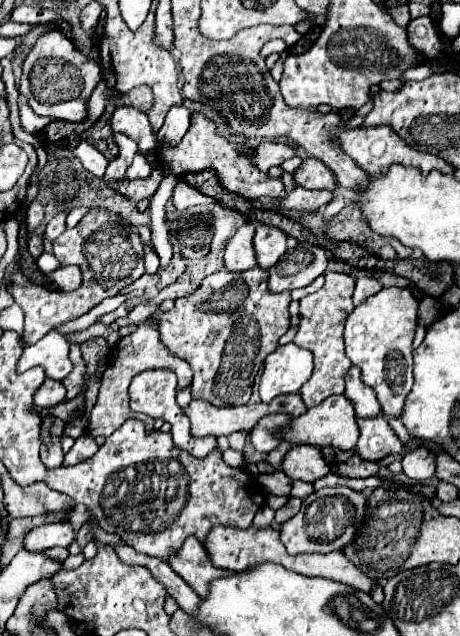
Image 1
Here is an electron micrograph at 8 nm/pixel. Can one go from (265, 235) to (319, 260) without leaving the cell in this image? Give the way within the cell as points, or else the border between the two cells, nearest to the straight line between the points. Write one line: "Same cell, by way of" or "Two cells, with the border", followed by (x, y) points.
Two cells, with the border (268, 270), (270, 269), (270, 267), (273, 267), (280, 260), (280, 257), (282, 257), (282, 255), (284, 255), (284, 253), (287, 250)

